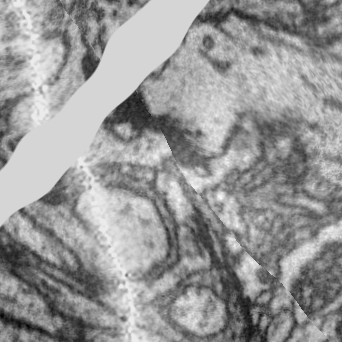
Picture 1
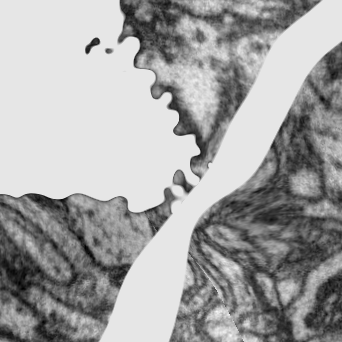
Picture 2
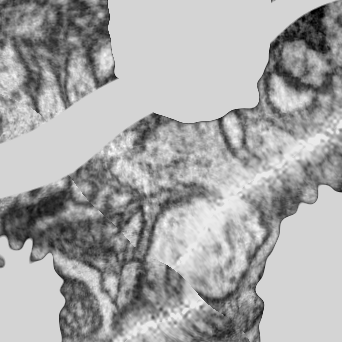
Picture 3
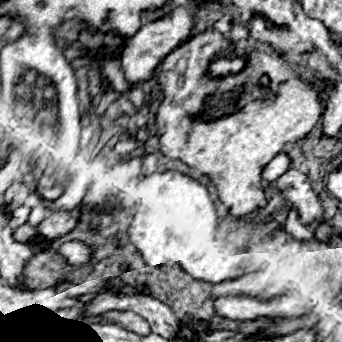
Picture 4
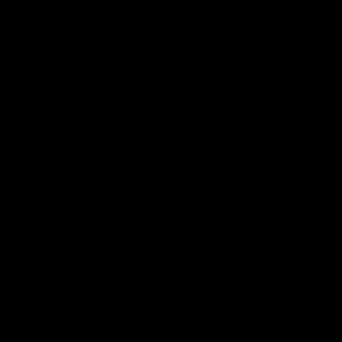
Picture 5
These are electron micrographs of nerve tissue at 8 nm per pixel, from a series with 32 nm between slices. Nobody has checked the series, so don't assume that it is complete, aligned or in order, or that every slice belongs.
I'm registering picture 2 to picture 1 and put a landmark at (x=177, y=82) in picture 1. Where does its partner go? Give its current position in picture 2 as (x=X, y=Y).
(x=170, y=71)

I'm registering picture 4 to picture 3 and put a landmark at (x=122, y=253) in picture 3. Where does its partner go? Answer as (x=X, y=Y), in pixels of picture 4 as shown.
(x=100, y=145)

